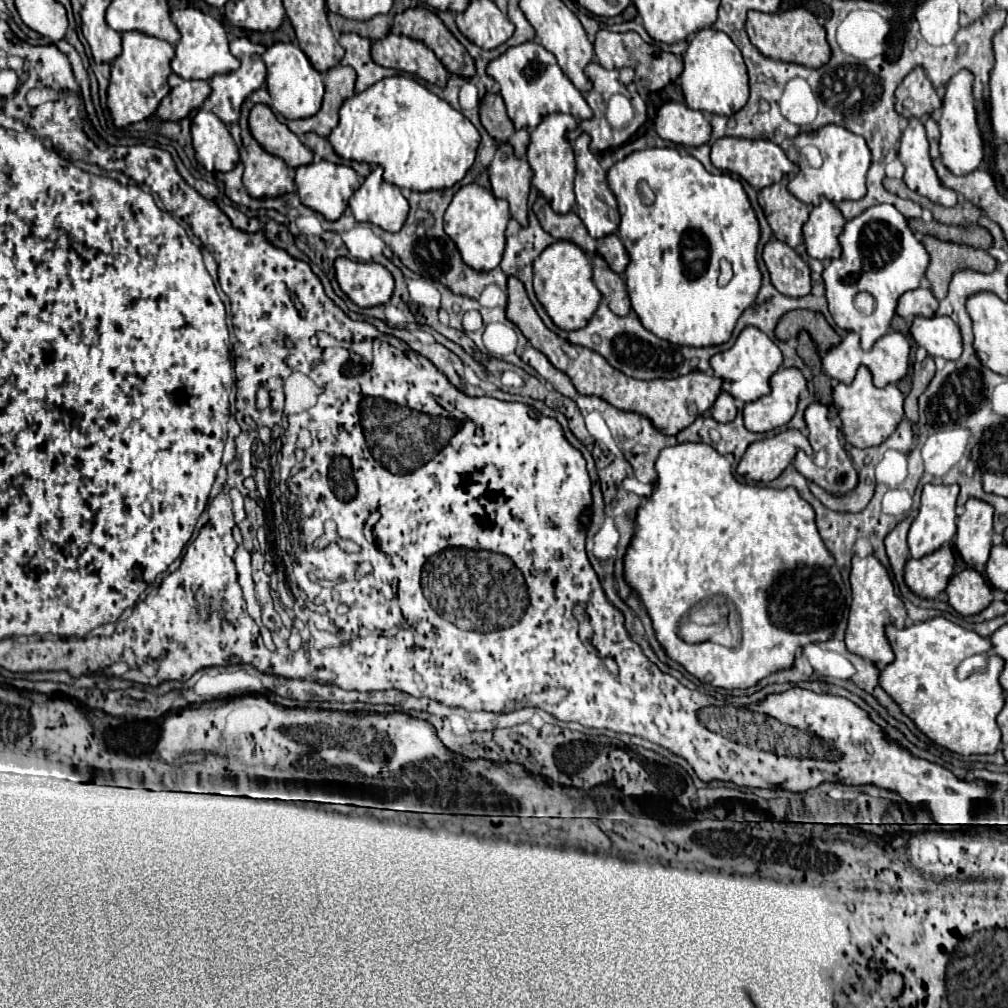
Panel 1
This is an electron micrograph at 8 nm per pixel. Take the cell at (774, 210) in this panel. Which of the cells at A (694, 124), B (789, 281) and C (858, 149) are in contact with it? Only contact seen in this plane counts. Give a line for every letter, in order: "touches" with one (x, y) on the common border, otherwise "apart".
A: apart
B: touches (784, 242)
C: touches (799, 199)

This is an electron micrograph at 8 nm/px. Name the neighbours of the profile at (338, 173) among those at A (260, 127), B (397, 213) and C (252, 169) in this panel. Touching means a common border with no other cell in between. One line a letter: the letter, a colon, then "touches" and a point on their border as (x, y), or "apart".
A: touches (302, 165)
B: touches (352, 193)
C: touches (294, 181)

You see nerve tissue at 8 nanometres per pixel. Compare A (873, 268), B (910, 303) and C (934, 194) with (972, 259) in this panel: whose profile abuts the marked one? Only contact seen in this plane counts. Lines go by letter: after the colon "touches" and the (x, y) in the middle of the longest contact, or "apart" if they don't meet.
A: touches (928, 256)
B: touches (932, 293)
C: apart

